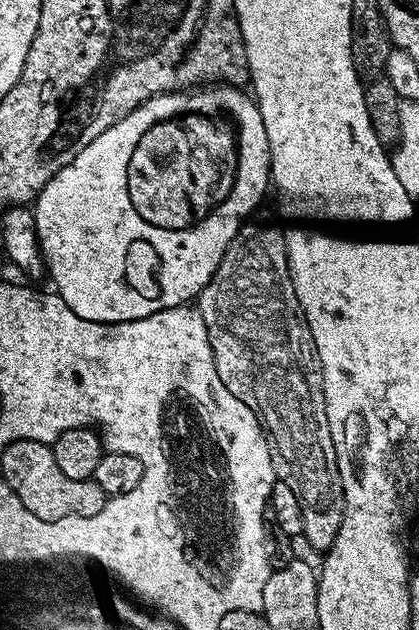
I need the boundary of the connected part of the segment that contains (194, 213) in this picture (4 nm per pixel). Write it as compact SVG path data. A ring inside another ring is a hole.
M212 83L207 87L196 87L191 91L163 93L140 105L130 115L126 115L114 127L102 131L86 151L78 151L78 155L40 193L36 194L34 212L36 216L36 231L40 252L46 273L52 276L56 284L55 292L78 315L87 321L102 323L118 323L146 319L163 309L173 309L179 305L195 302L210 279L218 271L230 243L240 232L240 226L249 220L248 217L260 205L264 192L270 189L270 162L268 160L268 140L266 127L262 127L262 115L255 100L243 88Z

